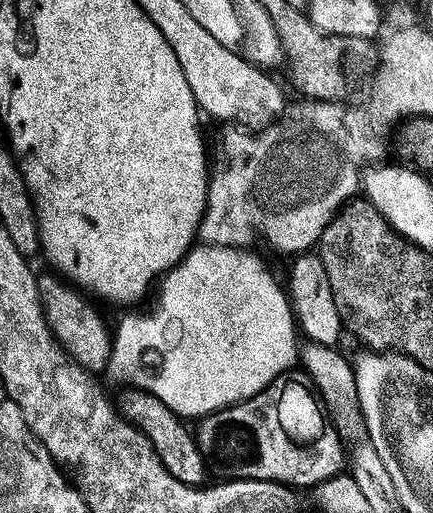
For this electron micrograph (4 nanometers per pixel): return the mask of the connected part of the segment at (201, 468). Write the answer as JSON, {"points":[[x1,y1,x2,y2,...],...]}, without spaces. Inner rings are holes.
{"points":[[127,388,127,391,117,398,117,409,128,422,133,423,151,441,161,464,165,464,167,471,177,476,177,480,190,486,208,481,207,466,203,463,205,454,199,449,196,437,192,431,191,434,187,431,188,425,178,415,174,414,161,400,157,400,157,396,138,388]]}

